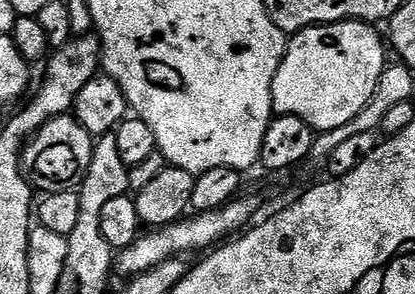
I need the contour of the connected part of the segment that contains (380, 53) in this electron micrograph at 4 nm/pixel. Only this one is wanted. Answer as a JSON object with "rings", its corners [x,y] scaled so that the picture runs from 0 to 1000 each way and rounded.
{"rings":[[[827,71],[790,78],[771,92],[737,92],[716,109],[692,143],[689,187],[680,197],[675,235],[655,276],[655,344],[660,374],[672,391],[723,398],[740,425],[773,452],[819,439],[819,425],[839,425],[848,398],[896,344],[896,316],[906,316],[906,289],[935,224],[930,201],[933,150],[908,119],[904,95],[870,71]]]}

